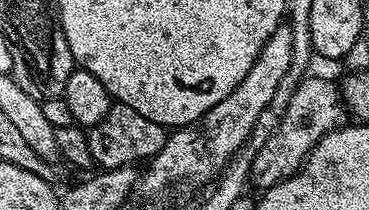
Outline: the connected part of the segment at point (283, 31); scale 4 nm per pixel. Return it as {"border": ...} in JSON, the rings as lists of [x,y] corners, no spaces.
{"border":[[[288,23],[278,25],[271,39],[265,41],[263,51],[259,51],[259,59],[251,63],[251,71],[243,75],[239,87],[235,87],[227,99],[219,99],[211,111],[189,125],[174,128],[166,136],[163,147],[148,162],[149,170],[140,174],[139,189],[142,194],[161,193],[168,185],[201,185],[204,181],[212,182],[220,174],[230,158],[248,142],[259,115],[263,115],[275,97],[283,75],[294,68],[295,62],[291,55],[292,34]]]}

